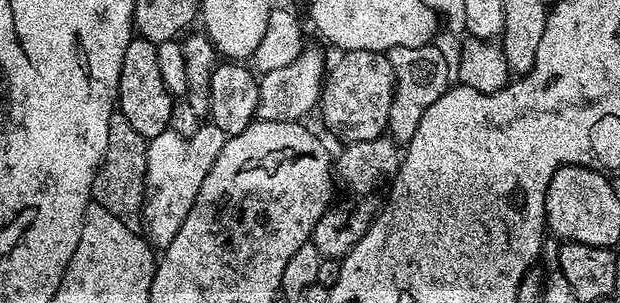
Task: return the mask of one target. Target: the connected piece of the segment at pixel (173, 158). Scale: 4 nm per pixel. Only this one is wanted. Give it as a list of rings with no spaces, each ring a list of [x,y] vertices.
[[[203,122],[193,137],[181,137],[168,130],[149,141],[141,221],[146,239],[156,249],[165,250],[169,242],[177,238],[177,230],[181,230],[181,222],[185,222],[197,198],[197,190],[201,190],[201,182],[205,182],[205,174],[209,174],[213,162],[217,162],[217,154],[221,154],[221,146],[227,138],[216,124]]]

